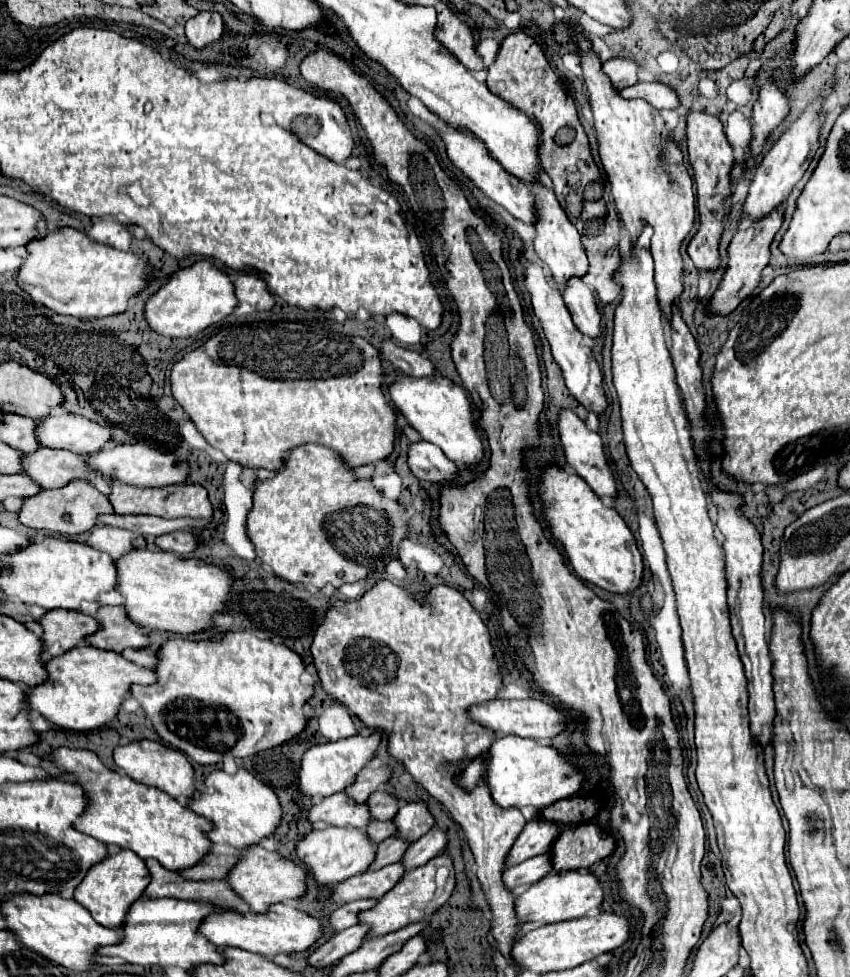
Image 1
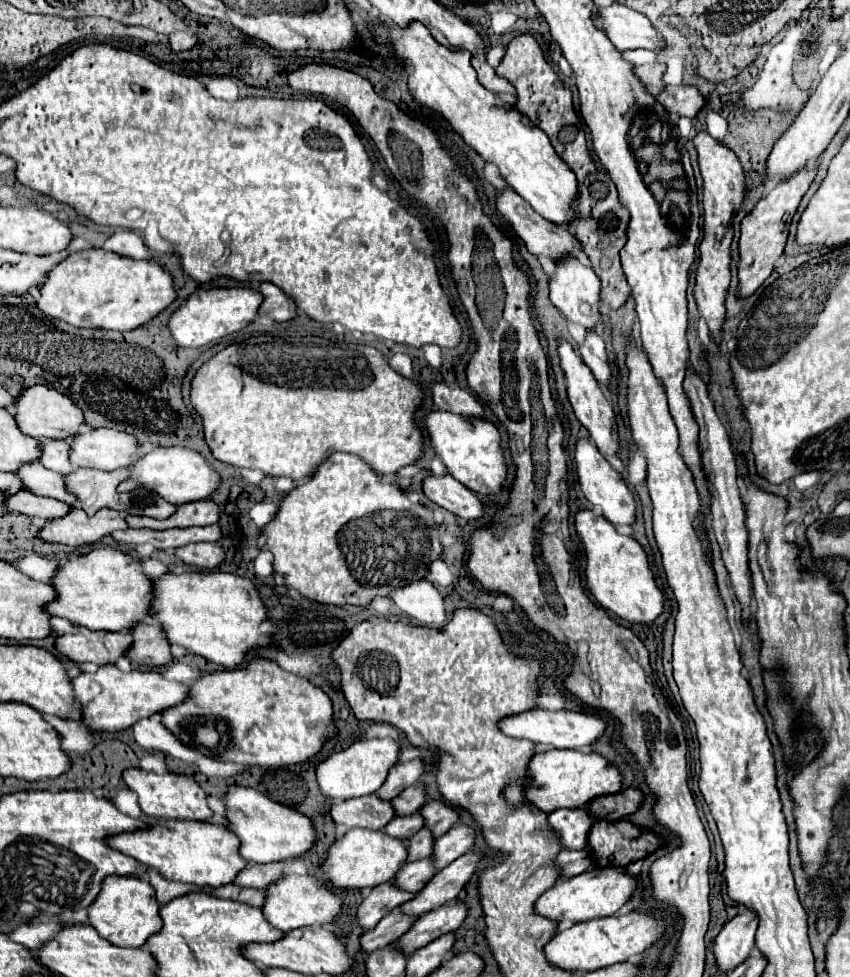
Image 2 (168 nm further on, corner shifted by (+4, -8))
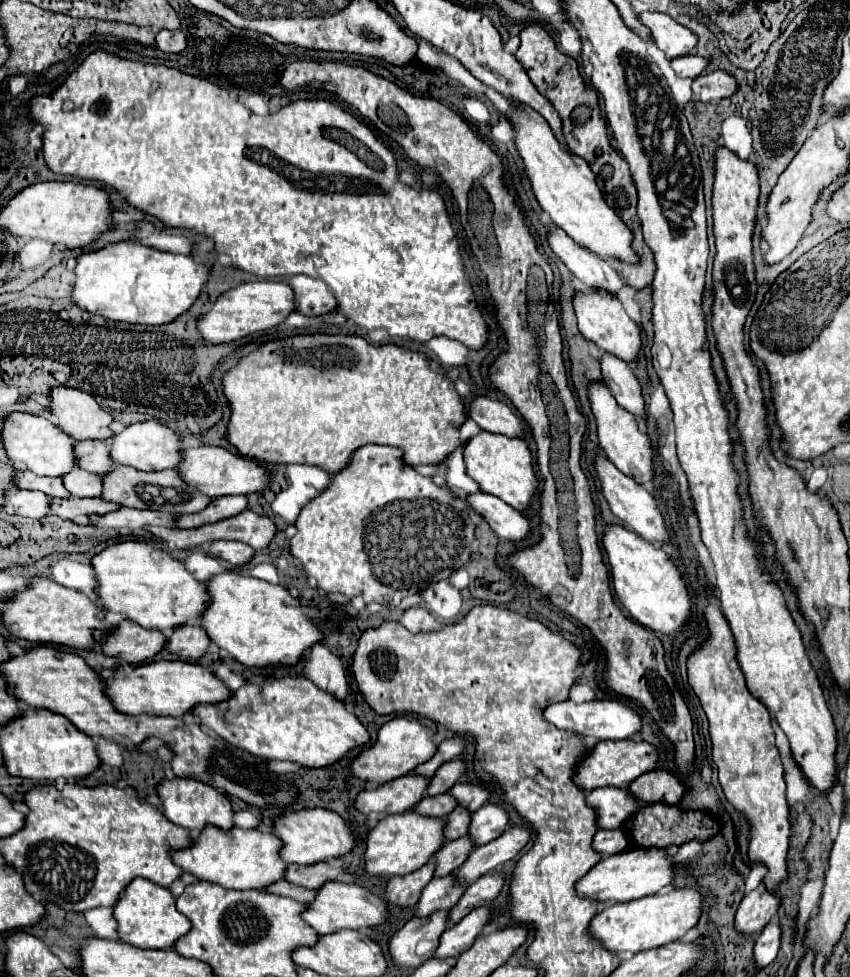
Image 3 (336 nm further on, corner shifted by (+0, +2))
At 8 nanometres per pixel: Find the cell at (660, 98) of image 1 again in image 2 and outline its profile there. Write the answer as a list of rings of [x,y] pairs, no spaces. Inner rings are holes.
[[[682,85],[682,87],[666,87],[662,95],[658,95],[658,101],[676,115],[684,117],[696,117],[698,111],[706,105],[706,97],[700,93],[694,85]]]

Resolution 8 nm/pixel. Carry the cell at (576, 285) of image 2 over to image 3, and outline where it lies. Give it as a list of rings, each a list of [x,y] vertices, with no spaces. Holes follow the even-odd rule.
[[[602,289],[576,291],[572,305],[574,305],[574,311],[576,311],[578,329],[586,339],[594,341],[604,351],[610,351],[624,361],[636,361],[640,345],[642,345],[640,343],[640,327],[626,315],[622,303],[612,293],[602,291]]]

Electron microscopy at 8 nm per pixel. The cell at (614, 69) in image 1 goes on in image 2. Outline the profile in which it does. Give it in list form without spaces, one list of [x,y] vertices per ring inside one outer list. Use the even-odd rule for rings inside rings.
[[[646,63],[646,65],[640,65],[634,69],[638,79],[646,85],[646,89],[654,95],[662,93],[664,91],[664,83],[662,83],[662,75],[666,71],[666,65],[662,63]]]

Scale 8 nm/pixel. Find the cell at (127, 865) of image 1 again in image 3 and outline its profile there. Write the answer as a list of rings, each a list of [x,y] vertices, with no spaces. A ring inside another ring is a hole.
[[[134,879],[134,883],[126,887],[126,895],[122,895],[118,905],[114,905],[114,919],[118,921],[120,941],[142,949],[170,949],[174,939],[190,931],[190,921],[176,909],[174,903],[176,899],[166,887],[146,883],[146,879]]]

